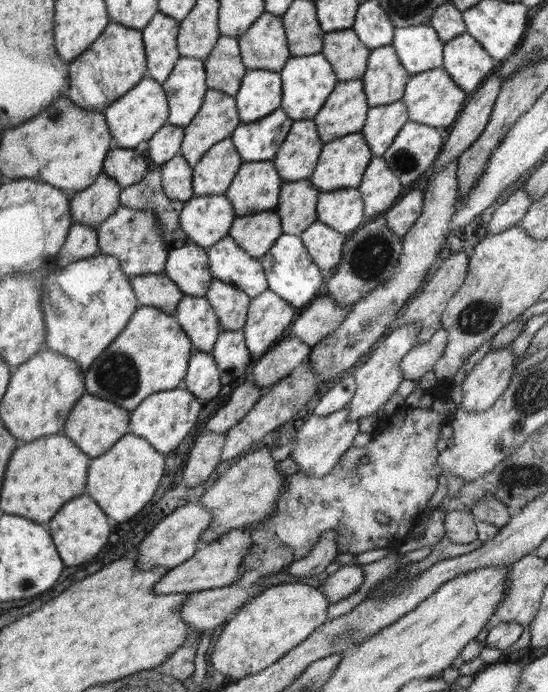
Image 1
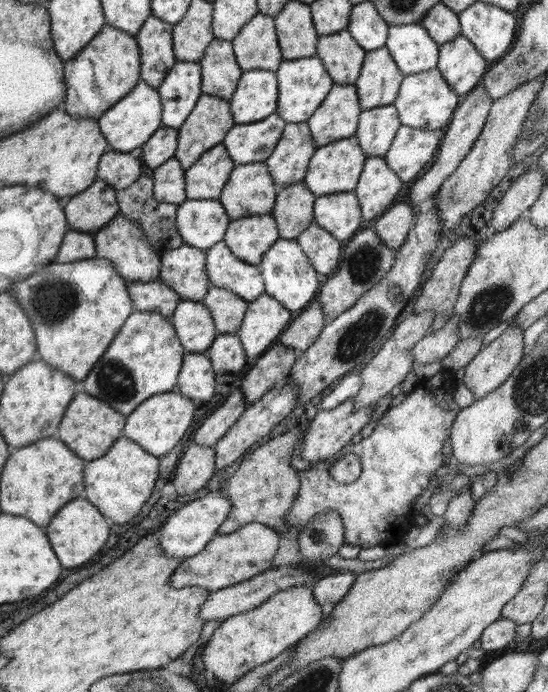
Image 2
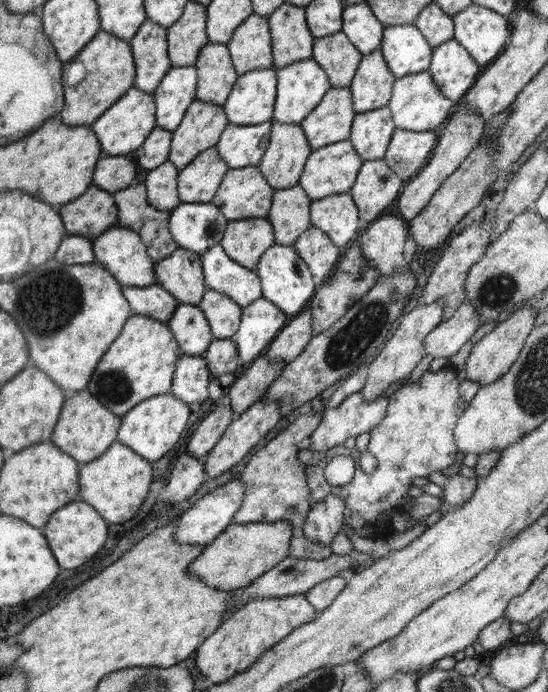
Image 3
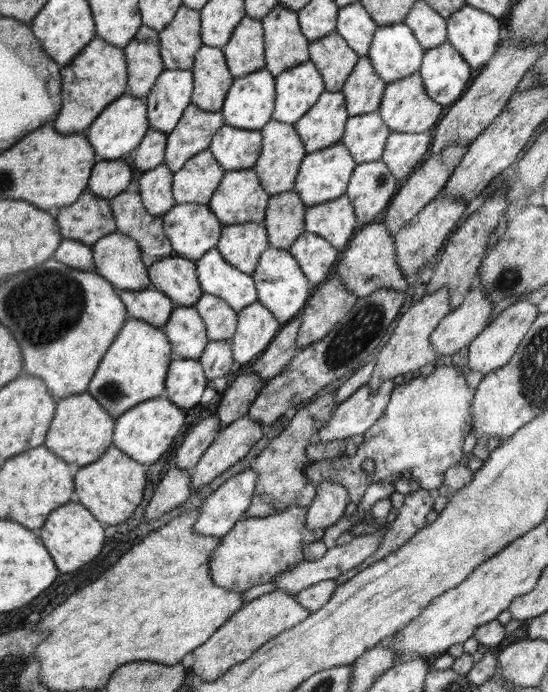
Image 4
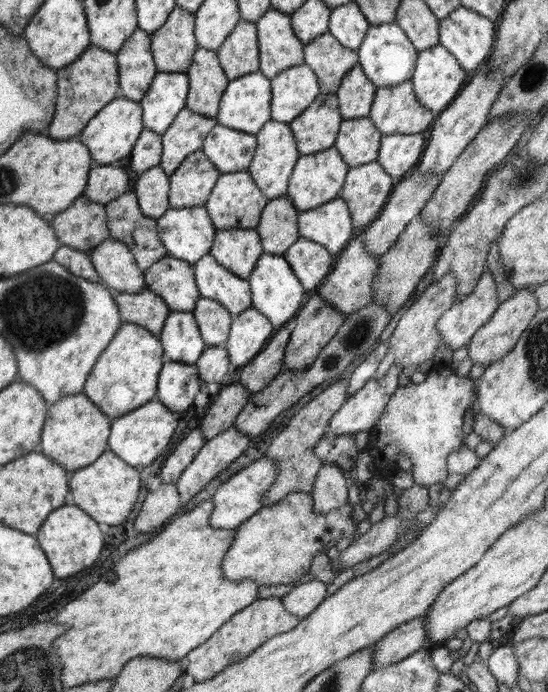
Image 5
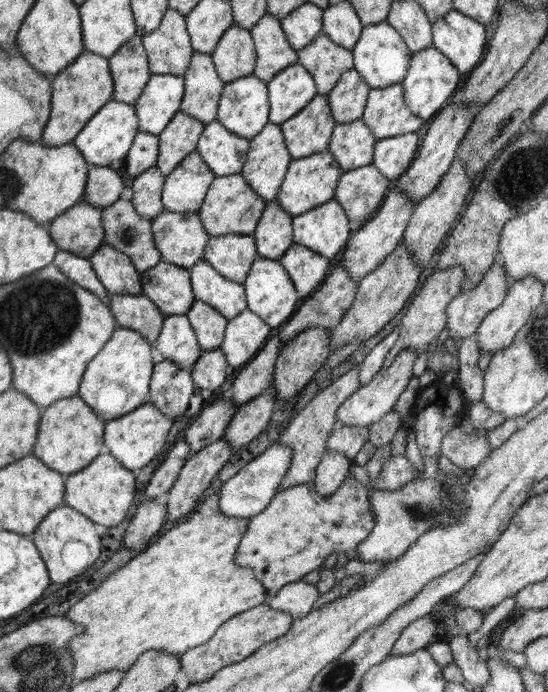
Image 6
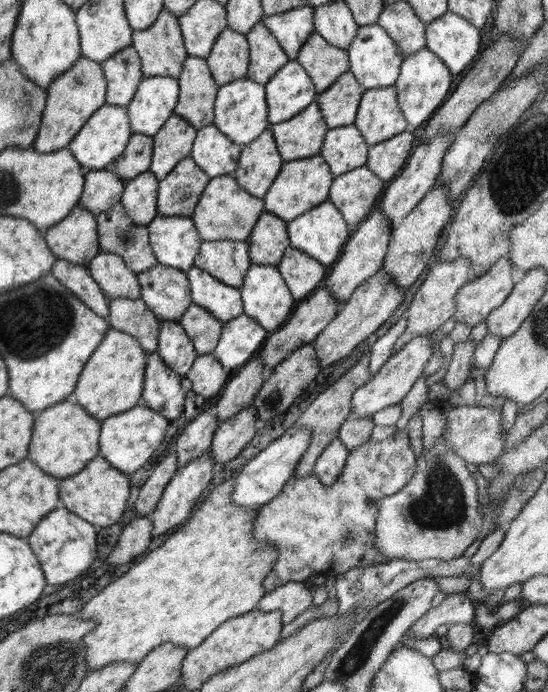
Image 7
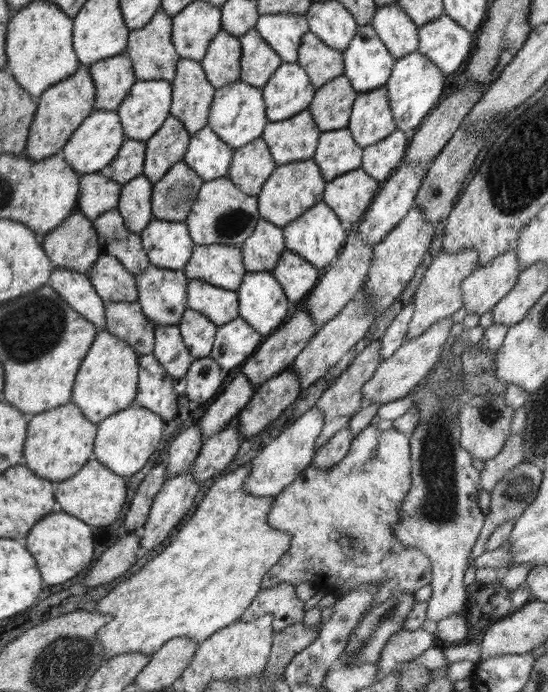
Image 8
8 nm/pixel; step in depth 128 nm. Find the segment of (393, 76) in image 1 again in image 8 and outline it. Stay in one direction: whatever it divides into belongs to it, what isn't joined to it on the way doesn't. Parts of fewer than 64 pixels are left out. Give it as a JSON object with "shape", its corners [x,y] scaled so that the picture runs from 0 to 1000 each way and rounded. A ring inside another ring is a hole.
{"shape":[[[624,107],[575,132],[562,159],[586,191],[635,184],[642,152],[655,137],[655,133],[642,127],[639,117]]]}

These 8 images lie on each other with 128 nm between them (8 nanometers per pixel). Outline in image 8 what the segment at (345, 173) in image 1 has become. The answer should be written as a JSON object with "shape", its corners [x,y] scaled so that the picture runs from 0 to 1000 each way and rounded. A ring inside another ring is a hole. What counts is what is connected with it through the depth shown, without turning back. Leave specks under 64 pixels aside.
{"shape":[[[571,228],[505,240],[469,280],[473,312],[507,329],[516,329],[553,306],[589,289],[595,262]]]}

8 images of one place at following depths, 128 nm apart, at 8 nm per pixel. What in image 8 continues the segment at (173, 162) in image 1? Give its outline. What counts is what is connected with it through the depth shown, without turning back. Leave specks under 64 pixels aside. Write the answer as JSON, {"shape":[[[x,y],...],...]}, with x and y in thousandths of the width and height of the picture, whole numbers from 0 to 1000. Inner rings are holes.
{"shape":[[[261,251],[221,267],[214,302],[237,335],[255,338],[281,315],[276,305],[277,270]]]}

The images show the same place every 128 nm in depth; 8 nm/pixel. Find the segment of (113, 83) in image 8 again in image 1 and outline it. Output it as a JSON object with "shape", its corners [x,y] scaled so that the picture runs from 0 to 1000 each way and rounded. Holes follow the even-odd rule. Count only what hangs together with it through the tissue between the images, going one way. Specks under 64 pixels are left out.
{"shape":[[[288,17],[270,36],[257,43],[259,52],[263,52],[263,68],[266,72],[268,85],[268,110],[288,117],[292,121],[299,121],[310,104],[318,98],[321,88],[330,82],[325,77],[325,48],[328,33],[310,26],[310,23],[296,22]]]}

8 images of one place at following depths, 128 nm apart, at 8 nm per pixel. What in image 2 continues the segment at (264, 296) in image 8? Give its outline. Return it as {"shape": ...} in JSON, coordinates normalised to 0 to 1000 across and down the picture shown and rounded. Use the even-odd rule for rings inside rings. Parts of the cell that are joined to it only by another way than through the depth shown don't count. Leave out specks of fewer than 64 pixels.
{"shape":[[[509,344],[482,367],[469,386],[478,395],[484,422],[533,451],[555,447],[588,416],[577,389],[538,345]]]}

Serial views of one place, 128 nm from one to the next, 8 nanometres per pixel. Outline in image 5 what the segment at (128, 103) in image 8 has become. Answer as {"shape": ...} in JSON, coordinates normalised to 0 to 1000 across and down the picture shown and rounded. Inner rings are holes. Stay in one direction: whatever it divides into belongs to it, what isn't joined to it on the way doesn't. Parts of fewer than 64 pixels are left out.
{"shape":[[[286,104],[274,127],[254,147],[259,153],[261,185],[296,194],[318,171],[341,153],[345,113],[341,105]]]}

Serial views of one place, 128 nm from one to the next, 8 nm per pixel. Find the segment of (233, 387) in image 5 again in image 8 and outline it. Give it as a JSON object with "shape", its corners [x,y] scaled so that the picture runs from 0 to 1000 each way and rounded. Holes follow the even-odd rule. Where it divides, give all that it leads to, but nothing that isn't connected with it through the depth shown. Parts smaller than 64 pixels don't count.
{"shape":[[[361,613],[339,618],[310,639],[307,668],[303,668],[303,694],[339,685],[347,679],[370,639],[372,633]]]}

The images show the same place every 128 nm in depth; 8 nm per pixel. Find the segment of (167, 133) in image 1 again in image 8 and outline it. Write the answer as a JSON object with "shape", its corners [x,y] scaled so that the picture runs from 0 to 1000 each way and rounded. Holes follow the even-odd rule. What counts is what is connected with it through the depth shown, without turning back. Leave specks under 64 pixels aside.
{"shape":[[[230,199],[208,231],[201,233],[201,257],[224,267],[246,254],[261,251],[265,217],[265,205]]]}

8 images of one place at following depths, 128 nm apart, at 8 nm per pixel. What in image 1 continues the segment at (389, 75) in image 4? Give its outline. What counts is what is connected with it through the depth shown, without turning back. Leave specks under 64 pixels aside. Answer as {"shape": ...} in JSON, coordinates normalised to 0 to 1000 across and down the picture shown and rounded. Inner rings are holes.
{"shape":[[[785,36],[723,39],[714,66],[748,108],[808,94],[810,64]]]}

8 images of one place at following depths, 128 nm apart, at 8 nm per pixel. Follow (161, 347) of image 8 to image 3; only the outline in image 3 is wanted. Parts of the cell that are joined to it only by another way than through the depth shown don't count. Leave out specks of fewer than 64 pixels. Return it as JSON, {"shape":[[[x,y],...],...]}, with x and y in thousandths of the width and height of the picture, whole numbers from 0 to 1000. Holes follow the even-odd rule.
{"shape":[[[327,438],[303,470],[336,513],[370,514],[391,490],[381,465],[359,441]]]}

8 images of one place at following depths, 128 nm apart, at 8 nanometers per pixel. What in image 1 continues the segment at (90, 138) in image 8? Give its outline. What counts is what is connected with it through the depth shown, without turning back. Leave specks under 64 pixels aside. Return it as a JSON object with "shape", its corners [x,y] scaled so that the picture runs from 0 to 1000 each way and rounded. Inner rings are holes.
{"shape":[[[265,110],[230,136],[199,150],[188,165],[193,169],[199,192],[204,197],[206,211],[246,214],[255,205],[272,204],[292,184],[307,178],[308,150],[297,123],[279,113]]]}

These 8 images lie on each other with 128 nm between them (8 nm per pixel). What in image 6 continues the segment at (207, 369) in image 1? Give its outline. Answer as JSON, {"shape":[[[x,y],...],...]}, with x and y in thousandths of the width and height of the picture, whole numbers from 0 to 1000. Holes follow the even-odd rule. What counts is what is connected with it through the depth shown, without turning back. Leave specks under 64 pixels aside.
{"shape":[[[297,519],[281,525],[266,581],[277,582],[296,598],[321,604],[339,595],[356,559],[347,535],[332,535],[318,523]]]}

